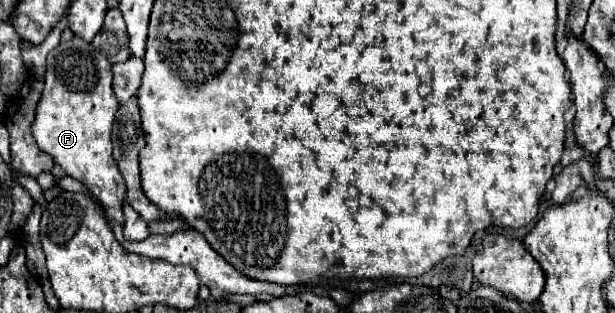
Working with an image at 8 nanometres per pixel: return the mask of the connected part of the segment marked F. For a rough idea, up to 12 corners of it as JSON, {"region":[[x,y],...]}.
{"region":[[73,41],[47,57],[33,137],[123,225],[111,63]]}

